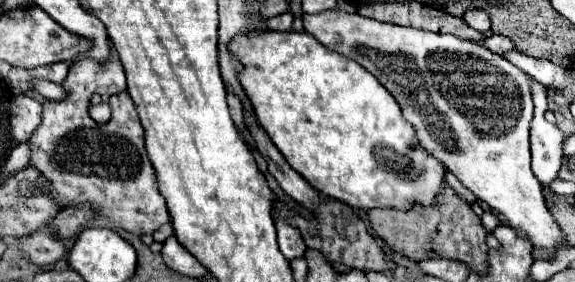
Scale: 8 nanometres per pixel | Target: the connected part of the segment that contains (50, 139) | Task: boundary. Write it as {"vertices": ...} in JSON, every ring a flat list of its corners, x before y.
{"vertices":[[111,49,107,63,99,63,99,61,87,59,87,57,77,59,73,63,73,67,69,69,69,73,63,81,63,87,69,93,63,103,47,101,43,105,43,121,37,127,37,131,31,135,33,155,31,155,29,165,37,167,51,181,53,197,57,199,57,203,61,207,91,203,91,207,97,209,99,213,103,213,101,217,111,219,117,229,125,229,125,231,131,231,135,235,153,233,155,229,159,229,163,223,169,221,169,211,167,211,167,203,157,187,157,173,155,173,155,169,147,157,147,151,145,151,143,125,139,121,139,115,137,115,133,101,125,99,121,109,113,109,111,121,105,125,95,123,93,119,89,119,89,113,87,113,87,103,89,103,89,97,93,93,104,94,104,97,109,98,121,93,122,89,126,91,126,76,123,65,119,61,119,55]]}

